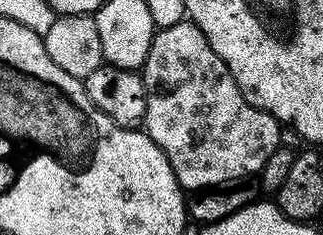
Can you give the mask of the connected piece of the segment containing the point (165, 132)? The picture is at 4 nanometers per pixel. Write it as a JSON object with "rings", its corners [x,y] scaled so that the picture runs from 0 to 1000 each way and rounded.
{"rings":[[[588,85],[483,123],[480,166],[461,204],[455,268],[443,277],[437,311],[455,379],[455,455],[449,460],[440,549],[492,617],[498,647],[511,647],[511,664],[570,813],[647,800],[647,783],[697,783],[697,766],[774,762],[820,715],[827,681],[854,668],[861,638],[851,634],[864,621],[864,553],[870,557],[867,519],[845,494],[833,494],[833,477],[783,460],[783,443],[771,443],[771,426],[759,426],[759,409],[746,409],[746,374],[734,374],[734,340],[721,340],[721,323],[709,306],[709,289],[697,289],[684,238],[672,238],[672,221],[659,221],[659,204],[647,204],[647,170],[635,170],[622,119],[610,119]]]}

